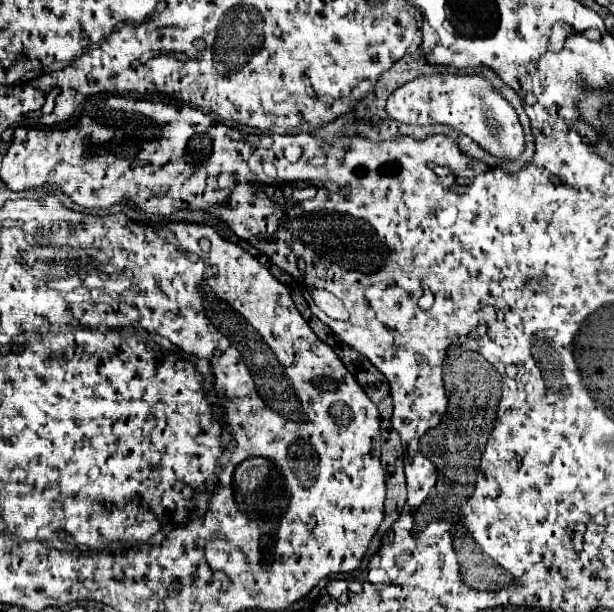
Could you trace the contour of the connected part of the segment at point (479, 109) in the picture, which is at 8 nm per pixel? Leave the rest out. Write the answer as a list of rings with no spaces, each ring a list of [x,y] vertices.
[[[430,75],[418,77],[402,87],[398,87],[390,97],[386,111],[402,123],[410,125],[434,125],[444,123],[456,131],[468,135],[472,141],[482,145],[486,151],[516,159],[524,149],[522,125],[516,117],[512,105],[502,99],[482,75]]]

